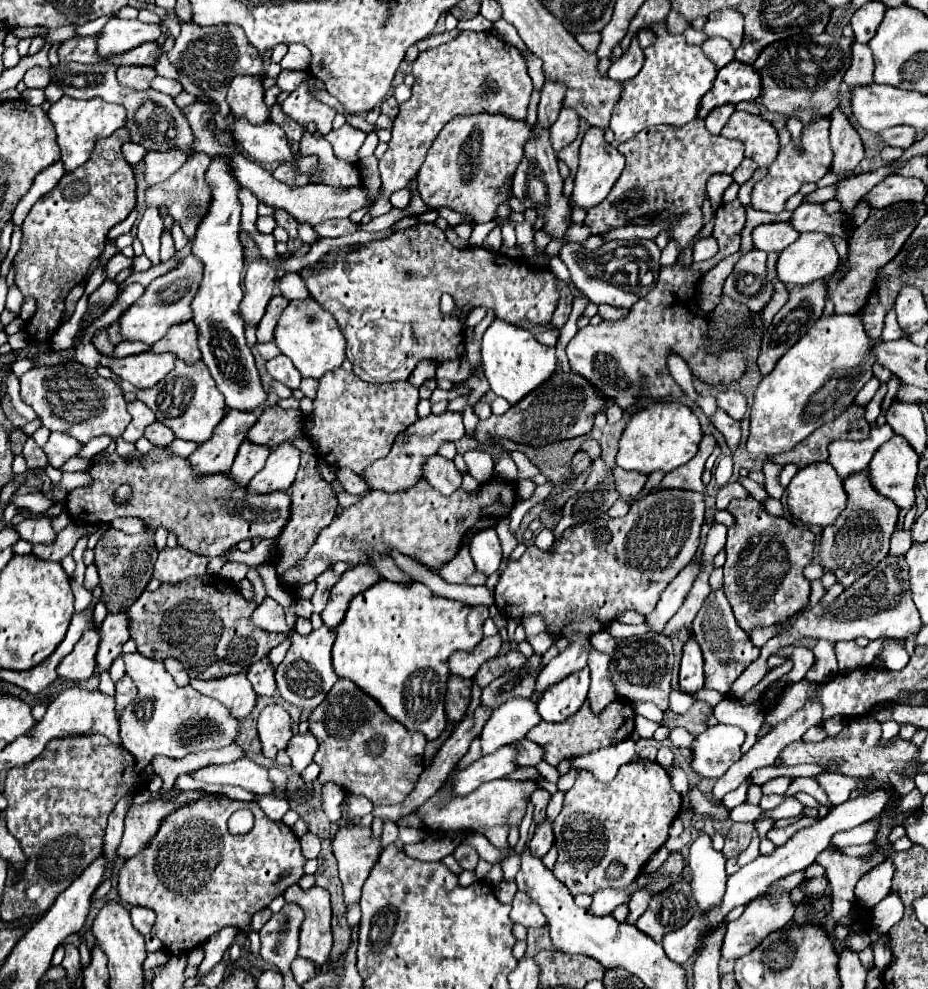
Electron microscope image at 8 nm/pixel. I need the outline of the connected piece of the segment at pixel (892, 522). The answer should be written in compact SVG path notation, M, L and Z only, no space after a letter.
M858 472L856 476L844 480L844 490L848 494L848 506L832 526L824 528L818 556L824 572L832 572L844 590L848 590L888 554L890 536L898 522L898 508L890 500L884 500L884 496L876 496L876 492L872 492L868 472Z

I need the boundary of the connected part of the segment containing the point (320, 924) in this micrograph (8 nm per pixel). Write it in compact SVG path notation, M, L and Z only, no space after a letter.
M299 884L290 886L284 892L286 902L296 902L304 908L306 920L300 928L300 948L298 956L306 958L322 968L328 962L332 950L332 932L330 932L330 894L320 886L303 890Z

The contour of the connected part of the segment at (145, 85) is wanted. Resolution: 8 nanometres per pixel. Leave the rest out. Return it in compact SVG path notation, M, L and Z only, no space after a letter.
M120 66L116 76L118 76L118 82L126 88L148 90L152 80L156 78L156 72L154 68L144 68L144 66Z

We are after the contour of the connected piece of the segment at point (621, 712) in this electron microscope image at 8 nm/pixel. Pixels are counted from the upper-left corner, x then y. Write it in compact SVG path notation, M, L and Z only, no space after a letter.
M616 698L614 702L610 702L600 714L594 714L590 704L584 704L584 708L580 708L580 712L576 712L576 716L572 716L572 720L560 722L560 724L548 724L548 722L540 722L536 724L526 738L534 740L536 744L540 744L544 748L544 760L552 766L560 764L560 760L564 758L572 758L572 756L586 756L592 754L596 750L612 746L616 742L622 742L624 738L630 738L630 734L634 732L634 706L632 702L624 702L622 698Z

